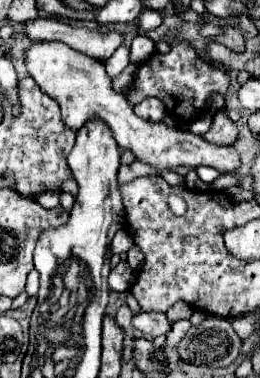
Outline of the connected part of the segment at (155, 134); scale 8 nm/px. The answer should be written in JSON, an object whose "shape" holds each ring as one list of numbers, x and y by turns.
{"shape":[[60,41,32,43,24,53,24,63,26,63,28,75,38,83,38,87,60,105,62,121,70,129,80,129,86,123,86,119,98,117,104,123,108,123,120,149,132,151,138,161,150,165,158,173,172,171,176,167,196,169,200,165,208,165,218,169,220,173,228,173,240,165,240,159,234,149,212,145,190,131,170,129,164,121,150,123,136,117,126,97,112,89,112,81,108,79,102,63,96,59,90,59,84,53,70,49,68,45]]}

